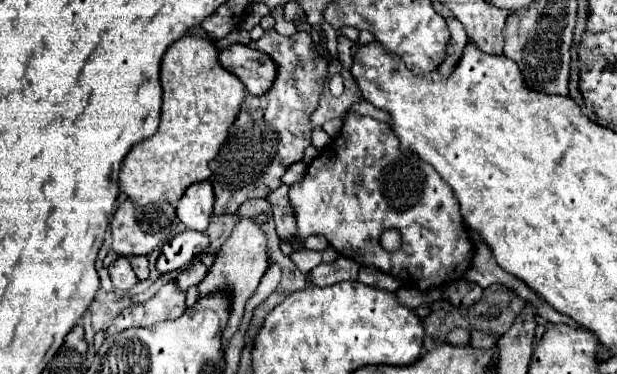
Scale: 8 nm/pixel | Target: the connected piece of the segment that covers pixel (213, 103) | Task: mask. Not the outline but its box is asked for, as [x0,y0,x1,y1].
[119,37,247,207]

